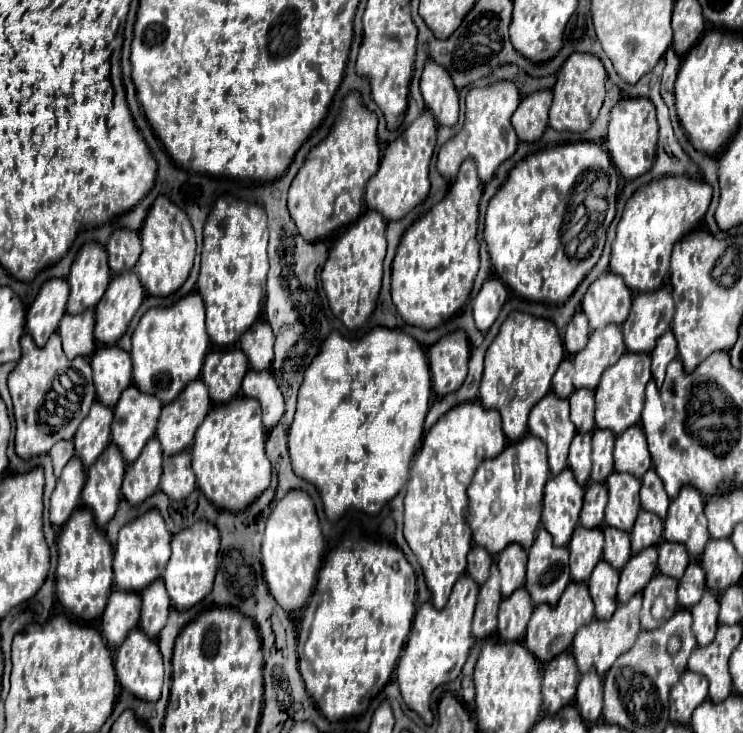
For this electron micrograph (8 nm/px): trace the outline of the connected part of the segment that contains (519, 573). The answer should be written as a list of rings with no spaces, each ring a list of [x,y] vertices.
[[[510,544],[498,558],[500,568],[500,594],[504,598],[512,596],[514,590],[524,586],[524,568],[526,568],[526,550],[518,544]]]

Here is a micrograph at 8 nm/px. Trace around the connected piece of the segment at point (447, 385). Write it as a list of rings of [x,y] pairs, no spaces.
[[[462,330],[440,338],[428,350],[428,364],[432,374],[432,388],[438,396],[456,392],[468,374],[470,342]]]

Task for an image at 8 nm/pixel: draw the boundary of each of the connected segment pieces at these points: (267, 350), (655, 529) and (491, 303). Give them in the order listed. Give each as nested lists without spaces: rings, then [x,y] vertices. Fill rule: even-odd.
[[[258,320],[240,338],[240,350],[248,356],[250,370],[268,370],[274,356],[274,334],[268,322]]]
[[[640,510],[640,516],[636,518],[636,524],[630,532],[632,540],[632,552],[642,552],[644,548],[650,548],[652,544],[662,542],[662,520],[654,516],[652,512]]]
[[[490,278],[484,282],[482,290],[474,300],[474,320],[480,332],[488,332],[490,326],[496,322],[504,302],[508,298],[506,286],[498,278]]]

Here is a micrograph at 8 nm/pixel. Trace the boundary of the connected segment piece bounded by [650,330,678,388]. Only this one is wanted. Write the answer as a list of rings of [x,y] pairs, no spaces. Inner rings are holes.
[[[668,330],[664,332],[664,336],[660,336],[660,340],[656,342],[656,348],[652,350],[650,358],[652,358],[652,376],[656,386],[660,388],[660,384],[664,382],[666,376],[666,366],[678,356],[678,348],[676,348],[676,338],[674,334]]]

